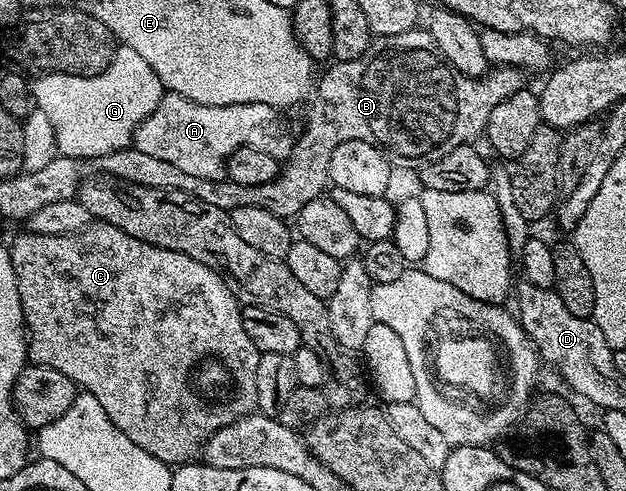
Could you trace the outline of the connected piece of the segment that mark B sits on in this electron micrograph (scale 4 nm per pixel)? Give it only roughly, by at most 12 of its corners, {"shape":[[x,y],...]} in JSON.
{"shape":[[429,30],[331,62],[278,178],[188,177],[132,145],[91,172],[283,217],[344,141],[421,165],[473,144],[523,72],[454,70]]}

